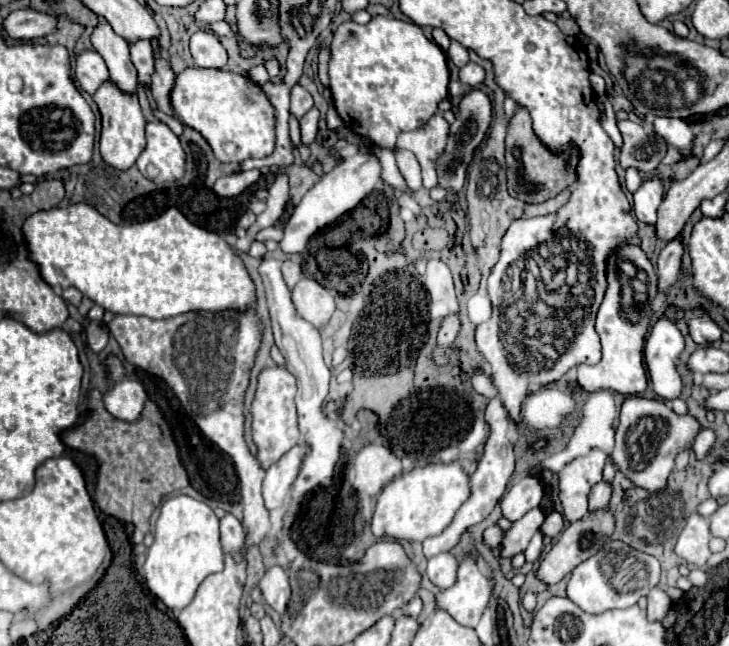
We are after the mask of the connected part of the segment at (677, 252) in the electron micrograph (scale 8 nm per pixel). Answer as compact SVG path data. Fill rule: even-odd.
M674 239L670 241L658 257L658 291L668 291L680 275L680 263L682 263L682 245Z

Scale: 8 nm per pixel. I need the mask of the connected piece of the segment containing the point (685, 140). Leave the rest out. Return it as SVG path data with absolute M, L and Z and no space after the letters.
M656 117L654 119L654 131L662 135L672 147L678 147L684 153L692 151L694 145L694 133L690 125L682 119L670 119L670 117Z

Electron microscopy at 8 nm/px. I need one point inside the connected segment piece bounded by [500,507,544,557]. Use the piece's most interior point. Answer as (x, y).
(516, 539)

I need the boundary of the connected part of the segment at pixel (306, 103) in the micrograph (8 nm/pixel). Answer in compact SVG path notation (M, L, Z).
M294 85L290 95L292 95L292 101L290 101L290 111L292 111L298 119L314 107L314 99L312 99L312 95L310 95L310 93L308 93L302 85Z

